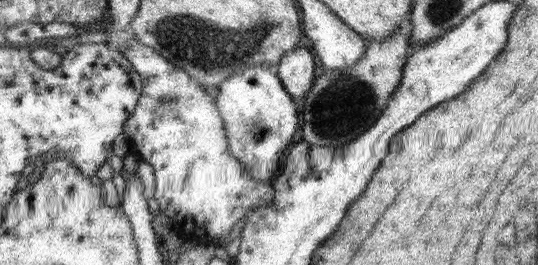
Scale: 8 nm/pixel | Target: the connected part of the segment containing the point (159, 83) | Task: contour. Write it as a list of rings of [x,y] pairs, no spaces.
[[[138,39],[129,43],[120,54],[132,64],[142,80],[139,102],[124,122],[123,133],[129,137],[132,151],[153,167],[156,182],[154,198],[157,204],[171,220],[172,230],[184,241],[219,247],[227,234],[235,228],[235,224],[243,220],[249,211],[272,203],[275,191],[271,181],[255,180],[246,167],[230,153],[224,120],[217,110],[214,97],[205,91],[202,84]]]

